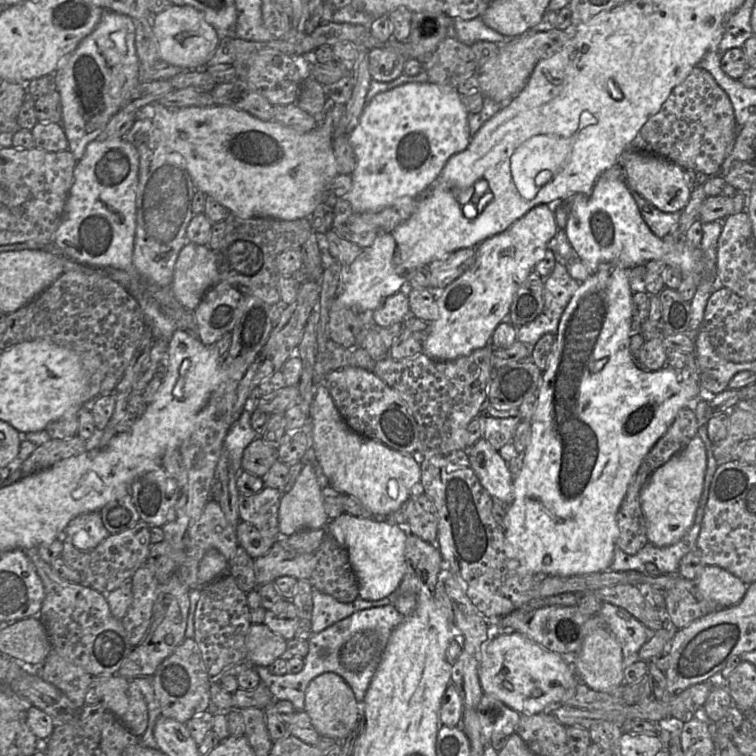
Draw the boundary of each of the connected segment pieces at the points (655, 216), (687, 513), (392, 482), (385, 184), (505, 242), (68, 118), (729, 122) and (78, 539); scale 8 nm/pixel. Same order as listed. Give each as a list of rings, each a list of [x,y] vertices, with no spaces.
[[[626,180],[625,182],[630,194],[639,208],[644,222],[652,233],[654,233],[658,238],[662,239],[678,222],[681,216],[681,211],[666,213],[657,209],[647,199],[642,197],[638,192],[630,187]]]
[[[696,434],[681,451],[671,456],[648,477],[640,492],[648,542],[663,547],[675,544],[684,536],[694,522],[705,470],[705,447]]]
[[[325,384],[316,388],[306,429],[311,431],[312,448],[330,485],[354,497],[374,518],[391,516],[420,486],[420,458],[417,455],[404,455],[353,431],[336,408]]]
[[[409,82],[377,94],[369,101],[357,126],[349,136],[356,157],[352,188],[346,199],[355,213],[377,212],[395,200],[409,196],[421,197],[438,178],[447,160],[464,151],[471,140],[468,111],[453,87],[431,82]]]
[[[552,204],[535,206],[505,231],[484,240],[476,247],[476,257],[472,266],[435,295],[437,317],[433,322],[428,322],[430,331],[427,340],[422,344],[423,353],[436,360],[450,361],[491,345],[494,330],[502,321],[507,321],[516,291],[534,270],[535,265],[544,258],[558,232],[551,206]]]
[[[104,10],[96,28],[85,37],[78,47],[64,59],[56,71],[57,92],[62,102],[61,125],[68,140],[68,150],[79,161],[87,145],[96,140],[106,128],[109,120],[122,109],[139,84],[139,61],[135,47],[135,21],[124,14]]]
[[[694,67],[686,79],[672,90],[659,111],[645,122],[626,151],[634,150],[656,155],[677,164],[684,170],[715,176],[719,174],[722,163],[732,149],[738,129],[733,105],[726,92],[708,71]]]
[[[91,512],[76,516],[66,526],[63,537],[70,537],[73,545],[84,552],[96,548],[110,533],[104,527],[100,513]]]

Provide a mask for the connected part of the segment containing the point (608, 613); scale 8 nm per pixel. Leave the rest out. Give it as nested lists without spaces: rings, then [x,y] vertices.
[[[602,603],[598,614],[621,645],[624,668],[638,661],[639,650],[650,639],[652,631],[627,610],[611,603]]]

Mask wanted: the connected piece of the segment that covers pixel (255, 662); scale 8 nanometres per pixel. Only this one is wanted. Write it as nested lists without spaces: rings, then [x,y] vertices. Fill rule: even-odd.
[[[264,623],[251,624],[245,639],[246,660],[252,666],[268,667],[276,659],[286,656],[287,640],[273,632]]]

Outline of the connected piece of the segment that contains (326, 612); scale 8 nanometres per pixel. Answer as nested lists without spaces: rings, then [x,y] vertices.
[[[313,588],[312,604],[313,607],[310,623],[312,633],[317,634],[357,611],[392,604],[392,597],[386,597],[375,601],[367,601],[357,598],[353,602],[342,603],[332,596]]]

